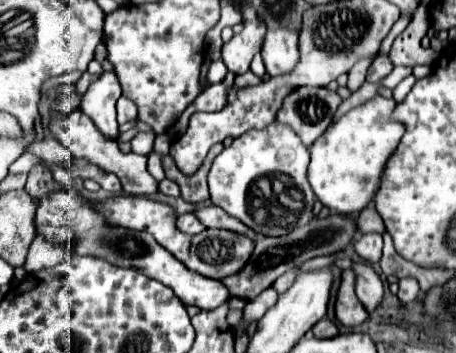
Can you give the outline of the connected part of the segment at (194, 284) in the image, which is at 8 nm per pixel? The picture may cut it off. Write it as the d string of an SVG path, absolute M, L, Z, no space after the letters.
M75 188L53 190L37 202L35 234L45 234L45 238L49 238L51 242L69 242L69 238L79 238L77 256L93 256L113 266L141 270L149 278L169 286L185 306L199 306L201 310L213 310L229 298L229 290L219 280L211 280L197 272L191 272L185 264L177 262L173 254L157 246L151 234L121 230L121 226L101 226L101 214L97 214L97 210L89 206L89 200L79 196Z

